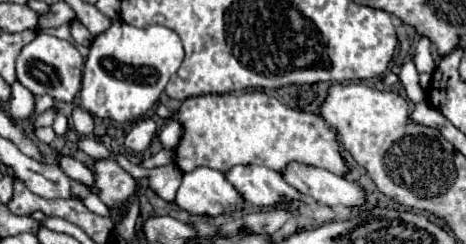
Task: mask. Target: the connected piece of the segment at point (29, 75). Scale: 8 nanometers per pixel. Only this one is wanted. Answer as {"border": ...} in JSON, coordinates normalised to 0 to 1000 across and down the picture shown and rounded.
{"border":[[[82,135],[82,160],[60,176],[43,209],[43,225],[34,242],[34,316],[77,398],[107,389],[120,414],[142,414],[146,422],[172,373],[176,275],[180,275],[180,242],[176,242],[176,225],[167,217],[167,201],[159,184],[150,184],[146,168],[133,168],[116,143]]]}

